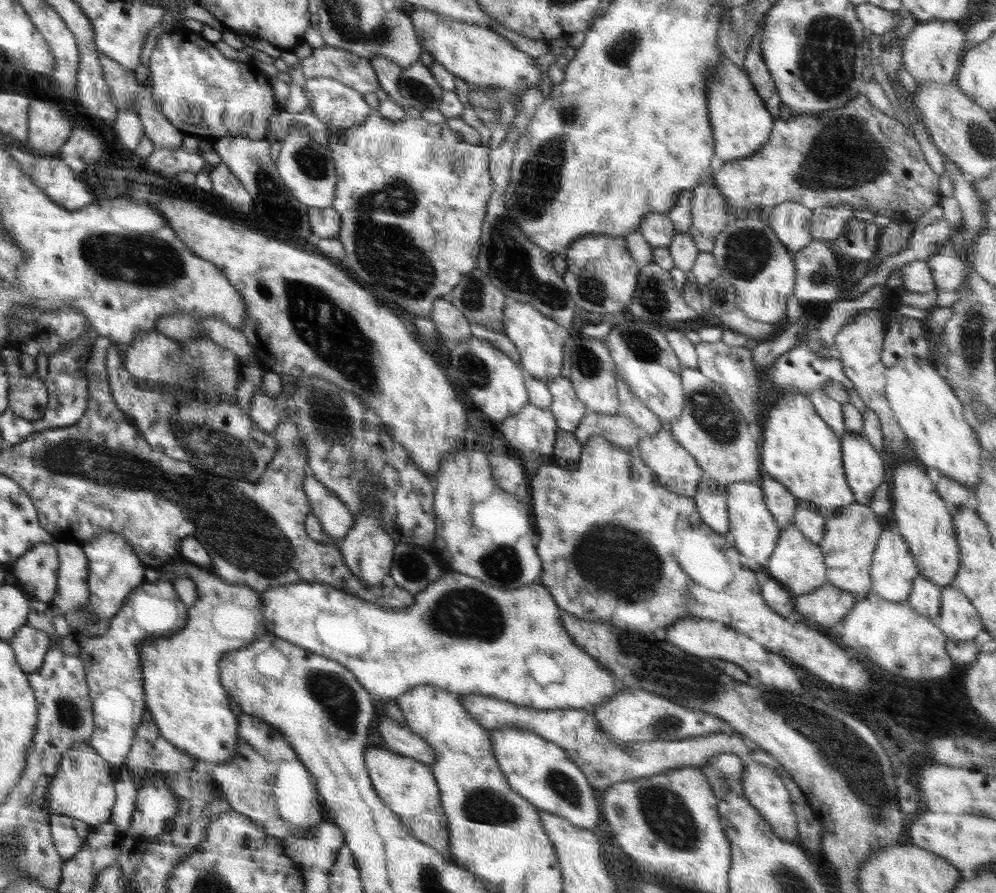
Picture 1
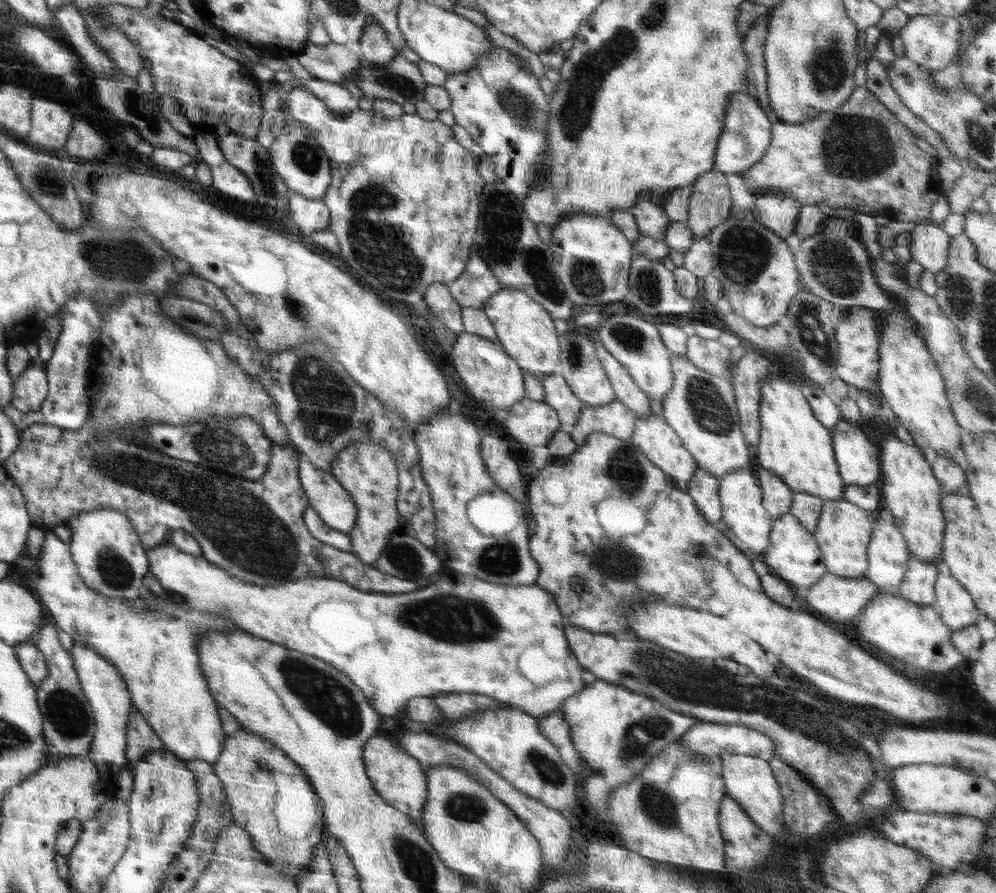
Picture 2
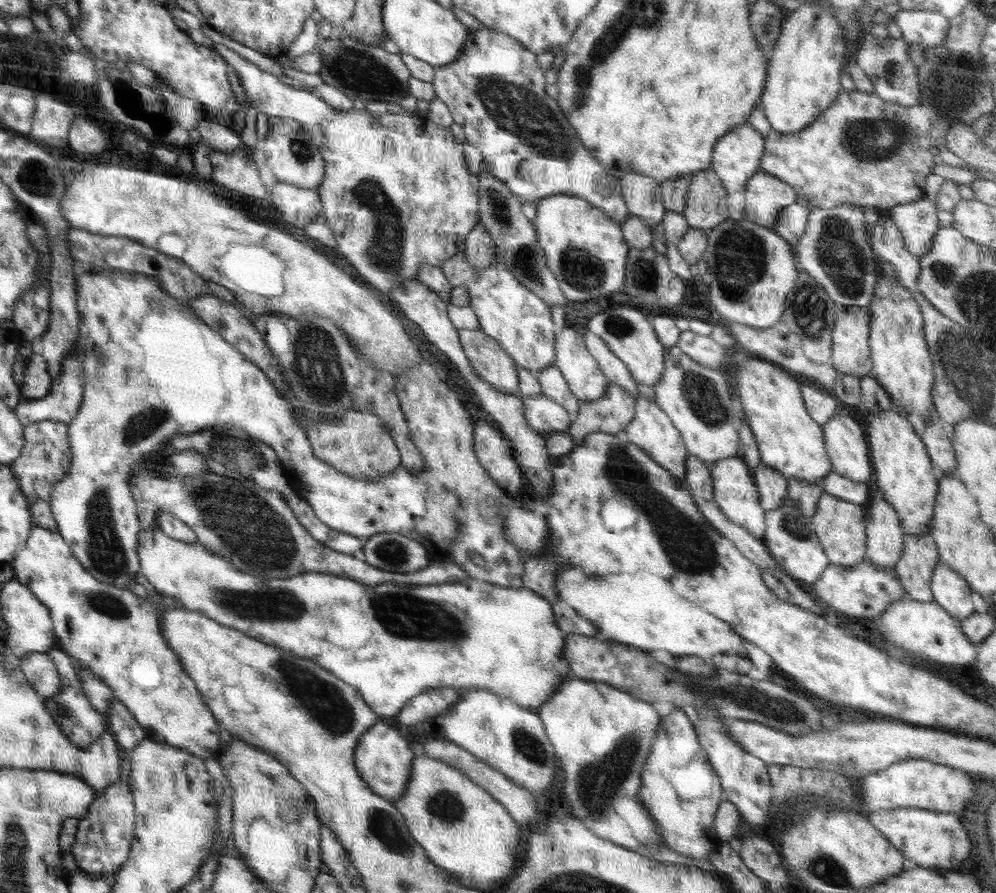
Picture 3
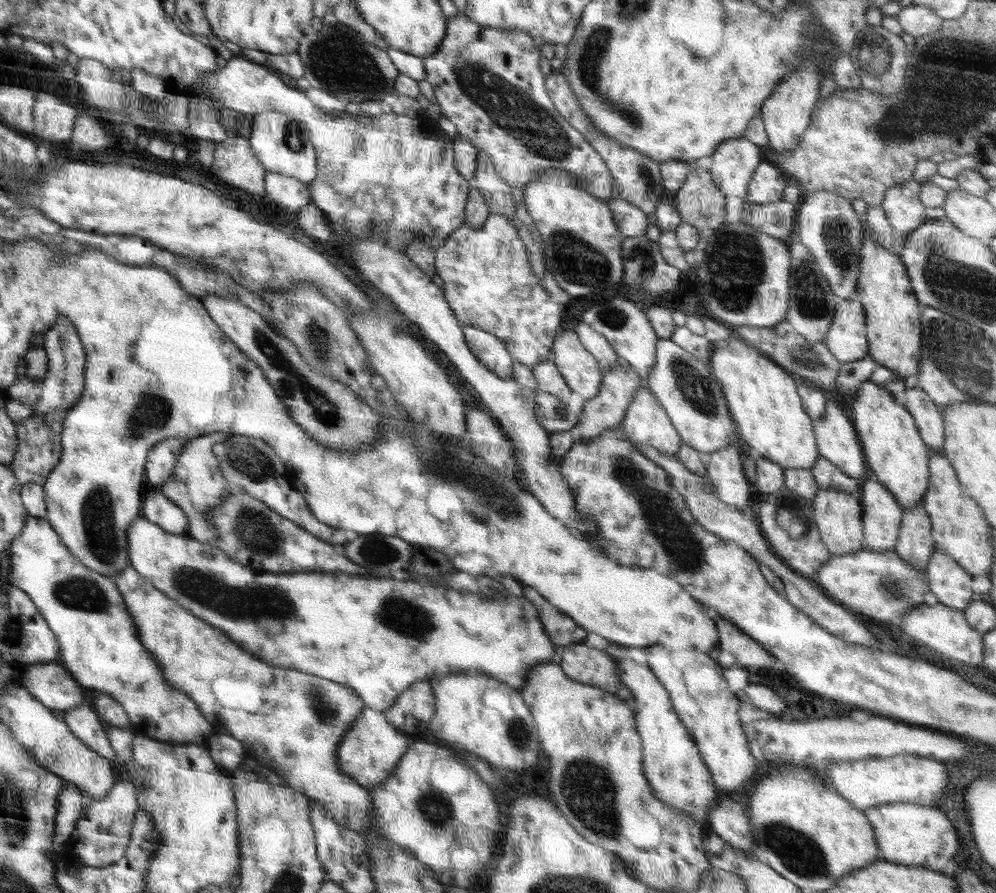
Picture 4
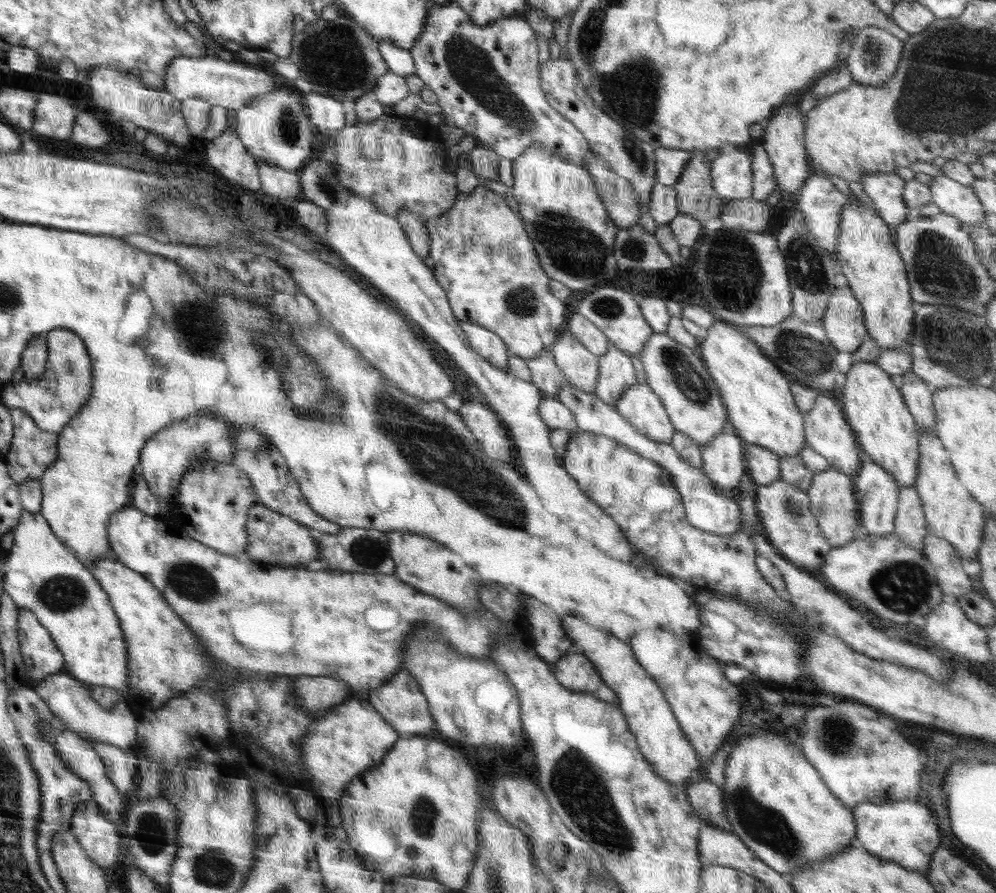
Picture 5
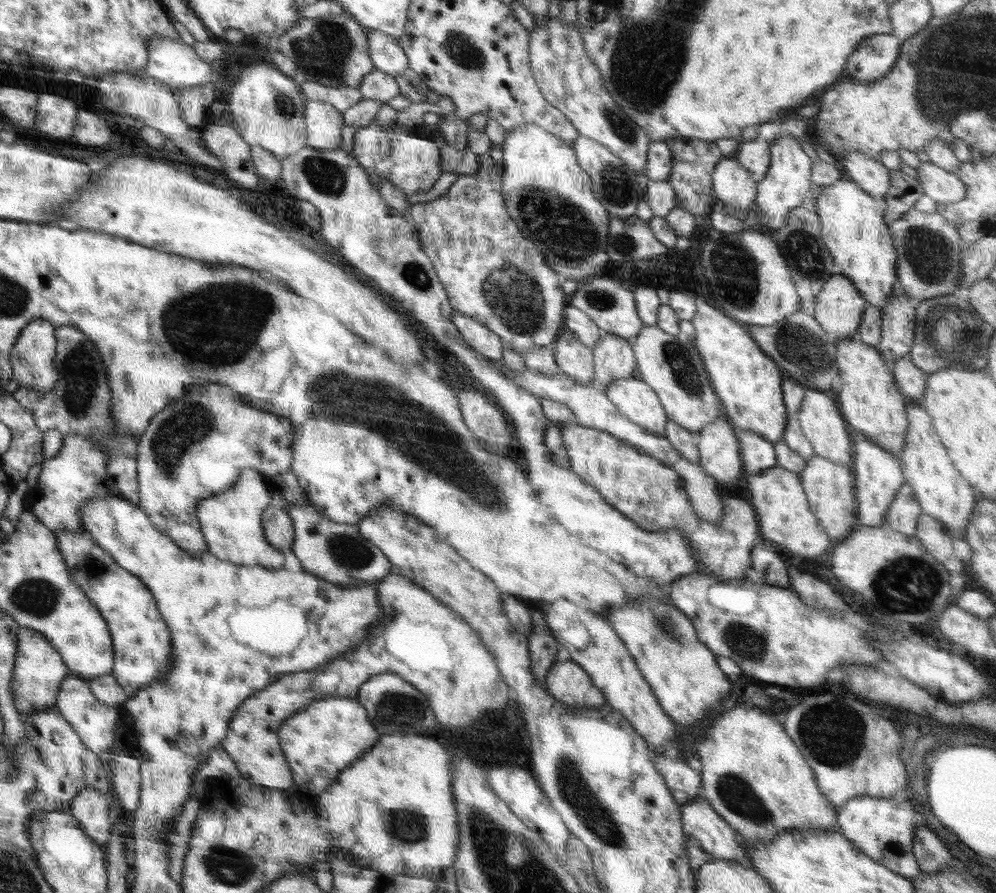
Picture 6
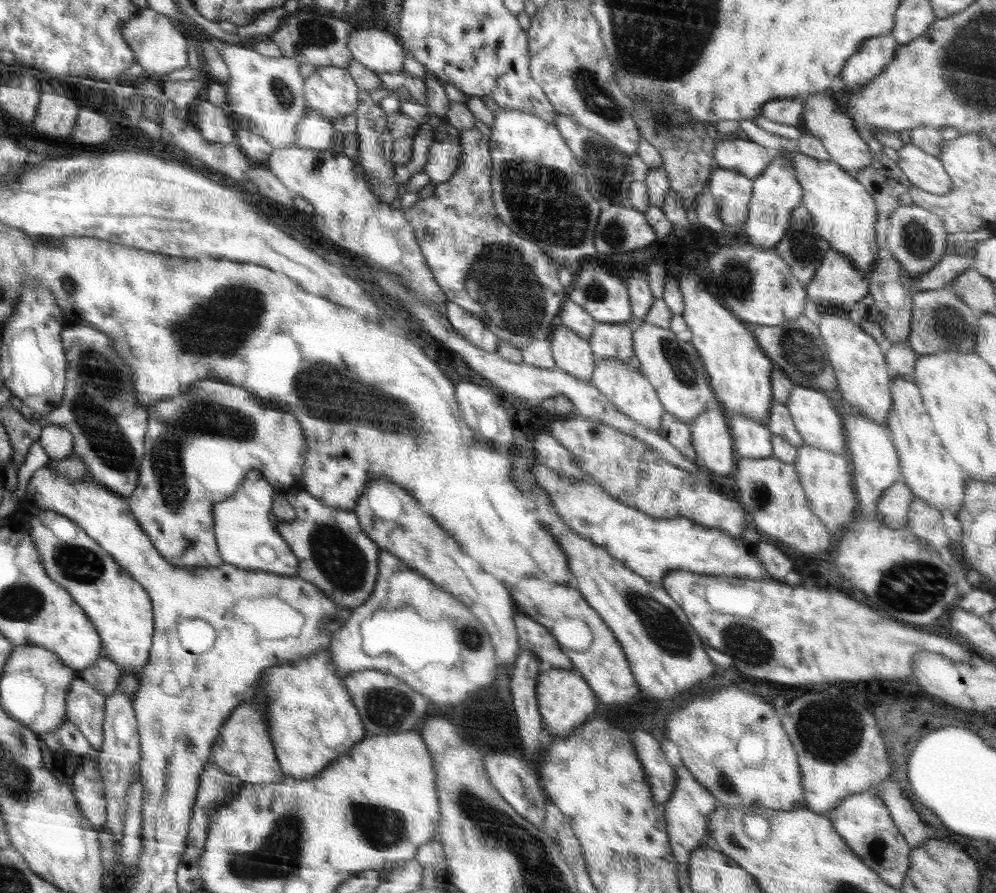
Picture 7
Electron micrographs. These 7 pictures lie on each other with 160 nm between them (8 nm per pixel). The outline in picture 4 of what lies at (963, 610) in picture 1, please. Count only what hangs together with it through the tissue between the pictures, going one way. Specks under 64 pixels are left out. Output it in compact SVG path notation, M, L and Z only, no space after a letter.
M934 549L924 572L929 582L929 589L938 597L938 600L940 600L940 603L943 605L958 610L964 610L977 598L976 593L971 589L971 574L945 552Z

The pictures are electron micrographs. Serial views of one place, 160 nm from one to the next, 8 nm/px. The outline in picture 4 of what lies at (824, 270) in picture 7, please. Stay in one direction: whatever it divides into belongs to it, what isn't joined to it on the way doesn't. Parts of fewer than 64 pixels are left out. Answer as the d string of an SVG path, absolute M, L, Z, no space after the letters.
M857 298L838 301L824 344L839 361L852 362L869 354L865 318Z

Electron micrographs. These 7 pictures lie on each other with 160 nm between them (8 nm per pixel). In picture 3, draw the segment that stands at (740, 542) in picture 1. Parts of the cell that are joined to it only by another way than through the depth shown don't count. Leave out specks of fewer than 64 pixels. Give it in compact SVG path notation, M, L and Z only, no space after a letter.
M736 457L718 460L710 466L710 472L714 487L713 501L728 518L743 526L752 536L763 539L766 528L765 510L760 507L752 470L747 467L746 463Z

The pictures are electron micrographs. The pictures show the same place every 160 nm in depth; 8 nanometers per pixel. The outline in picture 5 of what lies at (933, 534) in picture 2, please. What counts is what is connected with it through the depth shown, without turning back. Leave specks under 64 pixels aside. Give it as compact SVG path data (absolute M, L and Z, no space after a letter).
M855 362L843 378L844 398L842 398L842 408L844 408L845 418L855 433L857 444L863 456L872 460L890 471L890 476L896 480L899 488L910 487L918 478L918 459L919 459L919 433L914 418L902 393L899 391L898 381L892 379L882 367L876 362Z

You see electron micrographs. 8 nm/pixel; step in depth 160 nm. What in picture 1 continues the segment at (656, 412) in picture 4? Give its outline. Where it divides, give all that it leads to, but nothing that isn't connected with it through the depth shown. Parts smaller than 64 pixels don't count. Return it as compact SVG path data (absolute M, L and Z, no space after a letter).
M662 428L658 430L658 434L642 438L637 448L646 466L649 466L648 468L656 474L656 480L660 486L687 497L693 497L697 493L698 484L706 475L696 459L676 442L676 438L668 432L668 429Z

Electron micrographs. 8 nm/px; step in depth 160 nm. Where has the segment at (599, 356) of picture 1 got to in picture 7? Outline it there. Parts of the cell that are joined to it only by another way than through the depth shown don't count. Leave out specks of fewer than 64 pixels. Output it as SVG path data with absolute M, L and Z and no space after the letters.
M556 325L549 341L556 367L576 378L590 380L596 360L588 339L580 338L565 326Z

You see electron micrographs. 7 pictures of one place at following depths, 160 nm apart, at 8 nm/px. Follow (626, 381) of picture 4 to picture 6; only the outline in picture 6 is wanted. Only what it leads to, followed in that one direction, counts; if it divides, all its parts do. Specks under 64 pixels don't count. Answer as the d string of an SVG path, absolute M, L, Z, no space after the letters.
M603 333L593 346L594 384L604 390L610 382L630 378L636 368L635 354L628 339Z

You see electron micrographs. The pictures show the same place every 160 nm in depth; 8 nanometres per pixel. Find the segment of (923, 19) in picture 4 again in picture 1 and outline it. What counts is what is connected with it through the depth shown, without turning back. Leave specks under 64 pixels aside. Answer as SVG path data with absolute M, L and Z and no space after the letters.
M920 21L906 35L902 49L906 70L918 84L948 84L957 78L964 53L963 44L967 24L955 21Z

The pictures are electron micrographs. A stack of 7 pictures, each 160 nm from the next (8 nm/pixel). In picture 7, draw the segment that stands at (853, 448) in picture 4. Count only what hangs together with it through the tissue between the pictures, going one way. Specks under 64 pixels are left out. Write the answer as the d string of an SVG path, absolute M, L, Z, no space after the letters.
M797 385L789 392L785 406L790 412L790 417L794 421L796 431L800 433L804 445L814 446L818 450L826 450L832 454L847 454L842 420L838 416L830 397L826 396L823 391Z

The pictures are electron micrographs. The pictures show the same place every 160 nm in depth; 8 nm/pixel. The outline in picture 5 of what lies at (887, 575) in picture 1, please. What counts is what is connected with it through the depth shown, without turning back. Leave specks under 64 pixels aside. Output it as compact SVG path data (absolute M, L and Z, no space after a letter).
M864 458L860 470L856 473L854 487L859 502L859 522L869 535L882 536L892 533L899 501L899 486L890 476L890 471L872 460Z

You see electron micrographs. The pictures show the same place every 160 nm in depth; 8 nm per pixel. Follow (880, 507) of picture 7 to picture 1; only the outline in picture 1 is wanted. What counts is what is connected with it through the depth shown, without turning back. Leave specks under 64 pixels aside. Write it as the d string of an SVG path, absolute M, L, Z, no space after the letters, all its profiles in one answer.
M919 574L913 580L906 603L921 615L936 620L941 611L941 586Z

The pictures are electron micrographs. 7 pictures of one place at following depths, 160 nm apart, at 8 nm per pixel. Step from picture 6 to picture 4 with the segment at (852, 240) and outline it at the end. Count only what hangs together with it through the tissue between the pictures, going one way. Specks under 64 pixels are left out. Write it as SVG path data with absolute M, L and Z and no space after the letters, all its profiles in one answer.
M864 225L861 229L861 257L859 258L858 282L856 285L856 298L863 304L865 310L867 343L869 344L869 355L878 365L889 368L898 373L905 381L912 374L919 374L921 365L921 304L913 291L911 280L903 262L882 247L878 241L871 237L872 229Z

